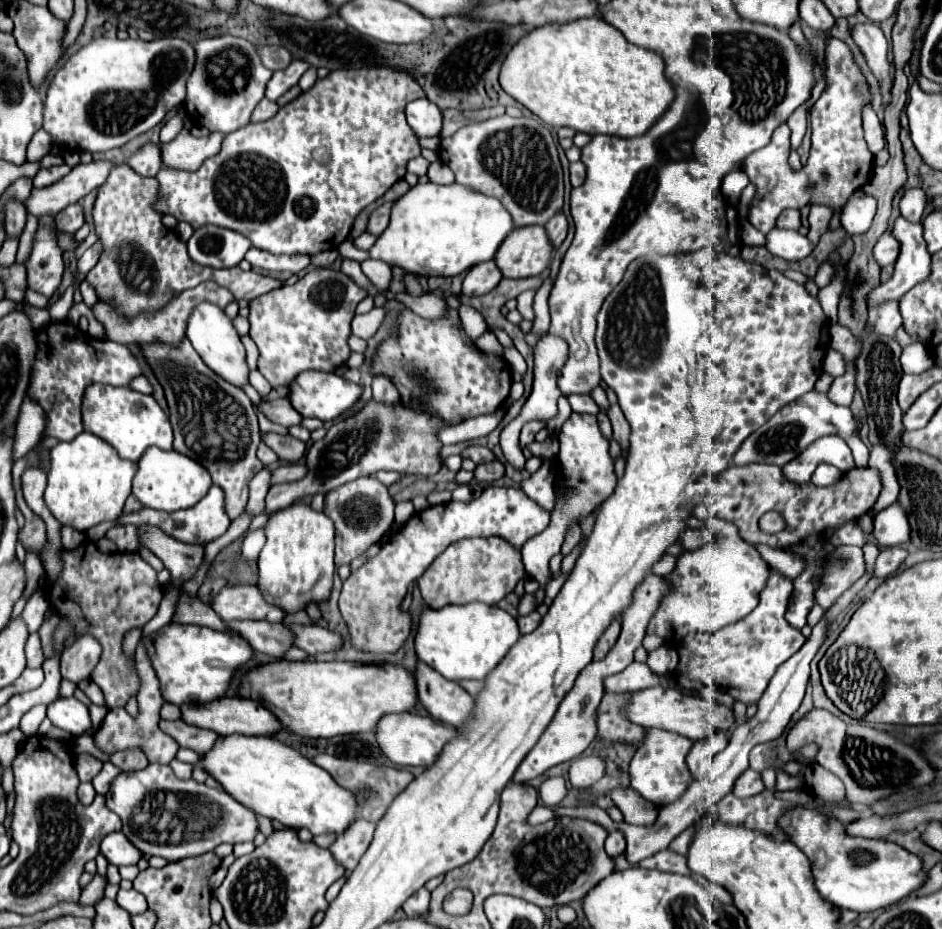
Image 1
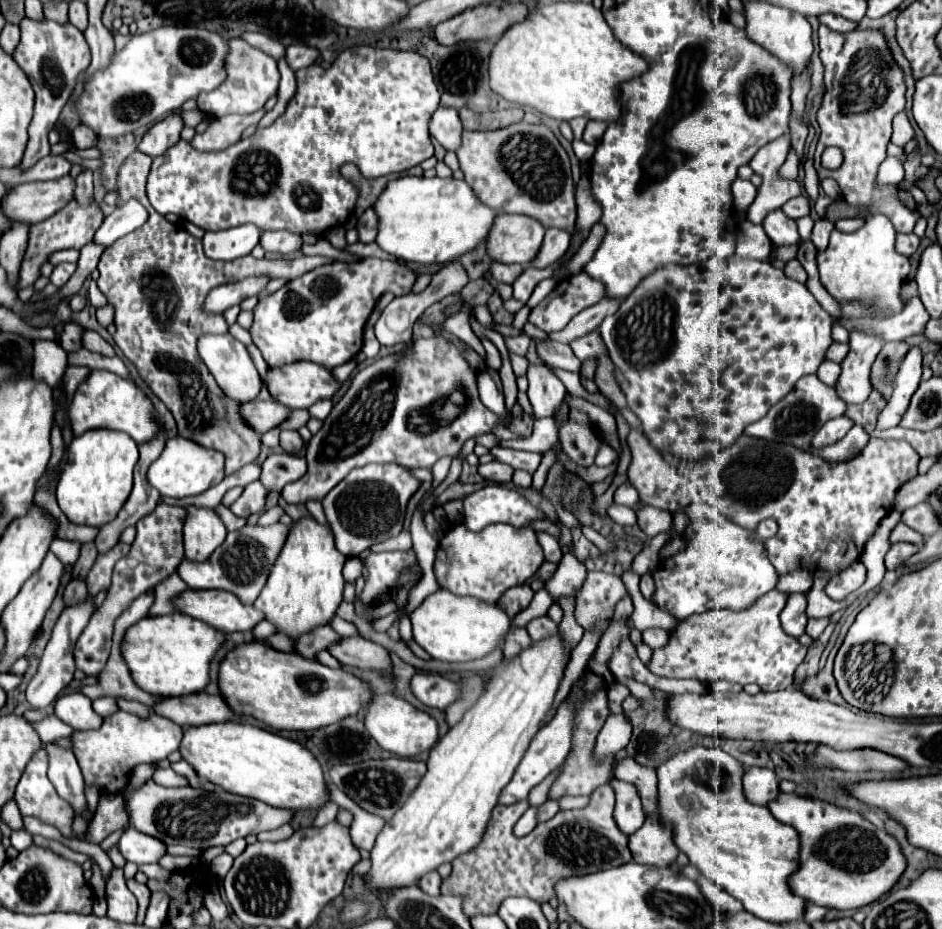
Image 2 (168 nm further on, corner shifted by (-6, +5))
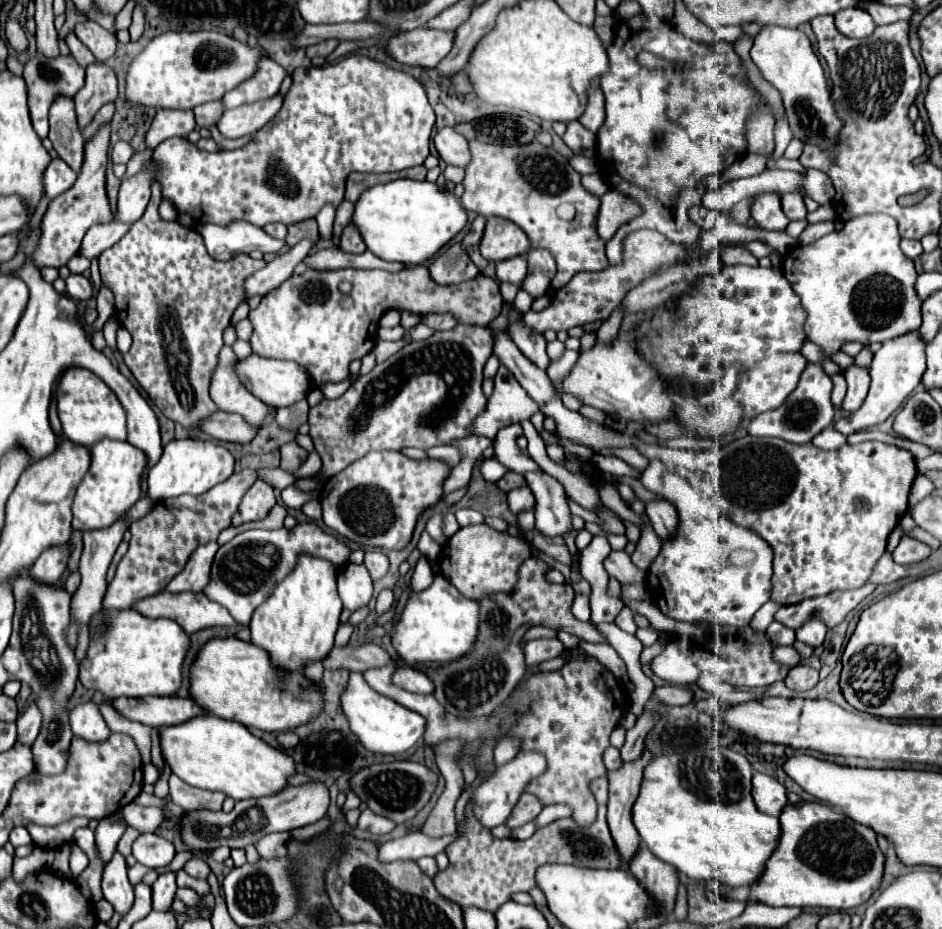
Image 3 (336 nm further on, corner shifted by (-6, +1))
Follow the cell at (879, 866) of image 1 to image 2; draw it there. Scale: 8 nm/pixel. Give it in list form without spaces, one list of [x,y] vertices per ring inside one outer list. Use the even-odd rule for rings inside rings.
[[[779,793],[779,797],[773,803],[769,803],[769,809],[777,821],[795,827],[795,831],[799,833],[799,843],[801,843],[799,869],[789,877],[789,887],[797,897],[805,899],[807,903],[815,903],[827,909],[841,909],[841,911],[859,909],[863,905],[877,901],[883,893],[887,893],[905,871],[907,863],[899,849],[899,843],[887,831],[877,829],[873,823],[869,823],[855,811],[797,793],[791,795]]]

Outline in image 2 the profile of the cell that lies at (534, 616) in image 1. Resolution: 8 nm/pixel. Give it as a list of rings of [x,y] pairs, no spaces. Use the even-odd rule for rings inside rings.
[[[547,615],[545,617],[537,617],[527,625],[527,633],[529,633],[529,637],[533,641],[543,641],[543,639],[547,639],[547,637],[557,633],[557,625]]]

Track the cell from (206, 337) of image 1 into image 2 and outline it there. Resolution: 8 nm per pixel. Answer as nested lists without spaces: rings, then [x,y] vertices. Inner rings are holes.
[[[225,333],[225,335],[203,335],[199,339],[199,357],[203,359],[203,363],[207,365],[207,369],[215,377],[217,385],[221,387],[221,391],[229,399],[233,399],[237,403],[255,401],[263,383],[261,383],[261,377],[257,373],[257,369],[253,367],[253,361],[249,359],[249,353],[245,351],[245,345],[241,341],[233,339],[229,333]]]

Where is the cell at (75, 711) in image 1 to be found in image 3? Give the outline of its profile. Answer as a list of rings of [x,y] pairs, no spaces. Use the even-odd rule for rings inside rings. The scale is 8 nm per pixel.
[[[93,701],[79,703],[69,709],[69,725],[73,735],[89,741],[103,741],[111,733],[99,713],[99,707]]]

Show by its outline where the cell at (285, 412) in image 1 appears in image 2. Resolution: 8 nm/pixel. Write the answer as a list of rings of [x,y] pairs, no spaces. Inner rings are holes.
[[[251,401],[241,405],[241,417],[245,423],[249,423],[251,429],[255,429],[259,435],[267,433],[269,429],[277,427],[287,419],[291,409],[277,401]]]

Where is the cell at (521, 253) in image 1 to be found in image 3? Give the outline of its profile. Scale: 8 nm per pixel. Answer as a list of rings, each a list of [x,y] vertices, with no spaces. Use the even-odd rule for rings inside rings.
[[[489,217],[479,249],[487,261],[497,263],[497,261],[525,255],[531,249],[531,243],[525,231],[515,223],[503,217]]]

